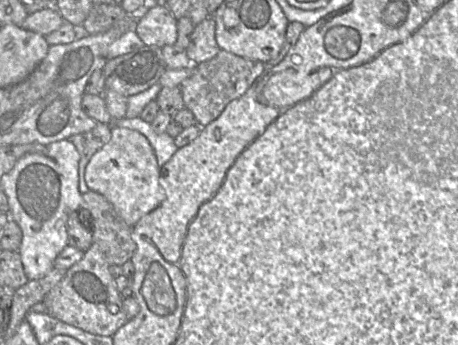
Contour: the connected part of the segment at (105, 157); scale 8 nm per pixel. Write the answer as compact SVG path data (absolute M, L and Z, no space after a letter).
M111 126L111 139L90 159L85 168L88 188L104 196L117 215L133 227L146 214L157 209L166 199L160 166L148 139L132 129Z

